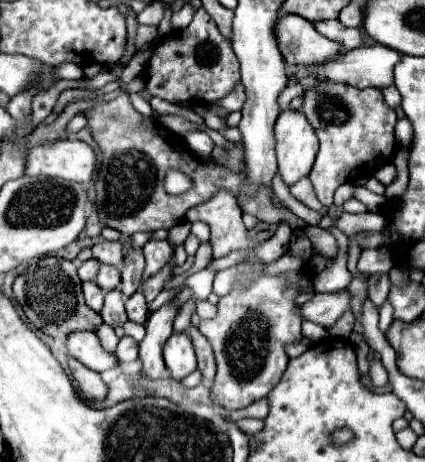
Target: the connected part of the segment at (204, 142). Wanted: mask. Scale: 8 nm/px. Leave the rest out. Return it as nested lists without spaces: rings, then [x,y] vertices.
[[[194,131],[194,133],[188,133],[186,135],[186,141],[190,145],[190,149],[200,155],[200,157],[210,157],[212,149],[214,149],[214,143],[212,139],[206,135],[206,133],[200,133],[200,131]]]

